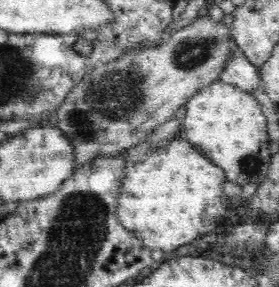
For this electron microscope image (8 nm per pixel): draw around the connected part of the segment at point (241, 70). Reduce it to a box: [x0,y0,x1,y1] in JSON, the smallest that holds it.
[219,52,262,96]

